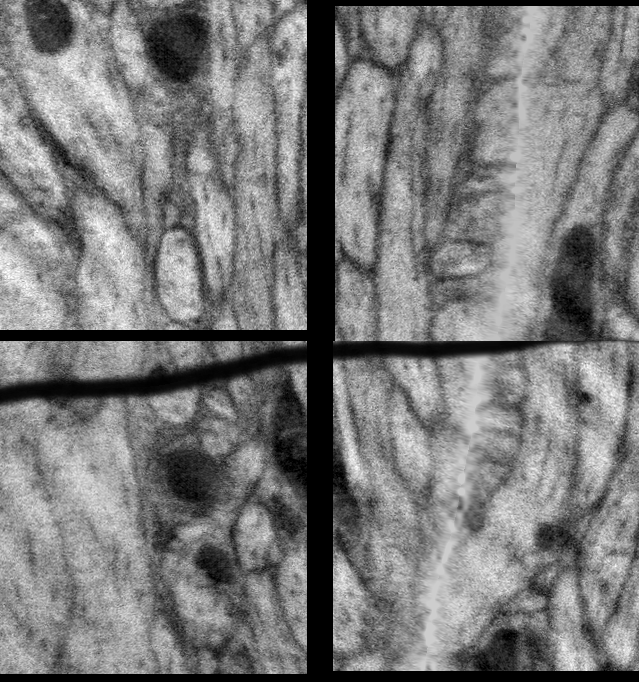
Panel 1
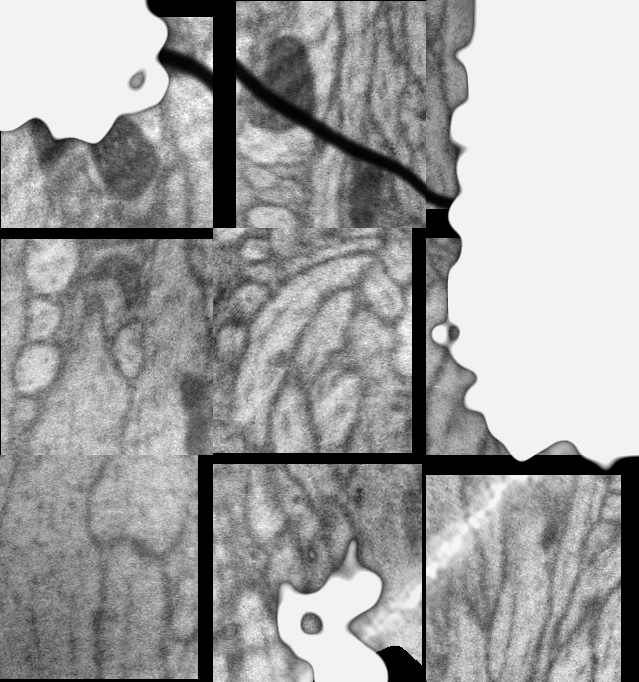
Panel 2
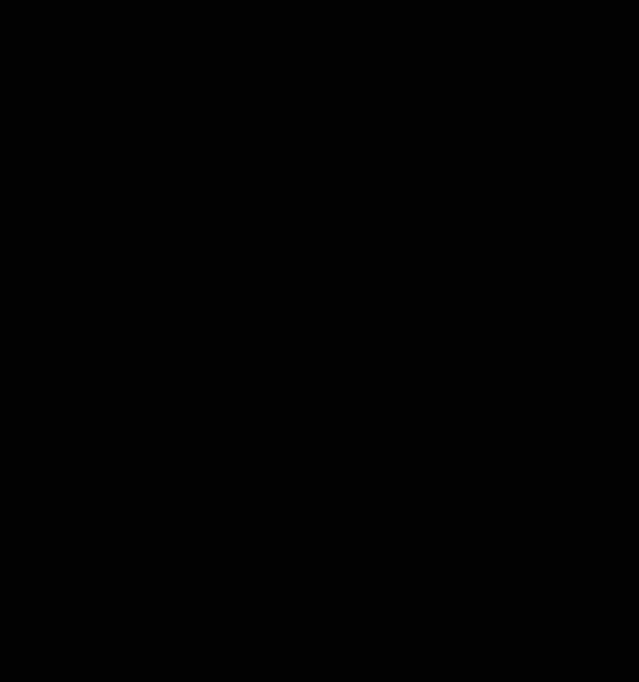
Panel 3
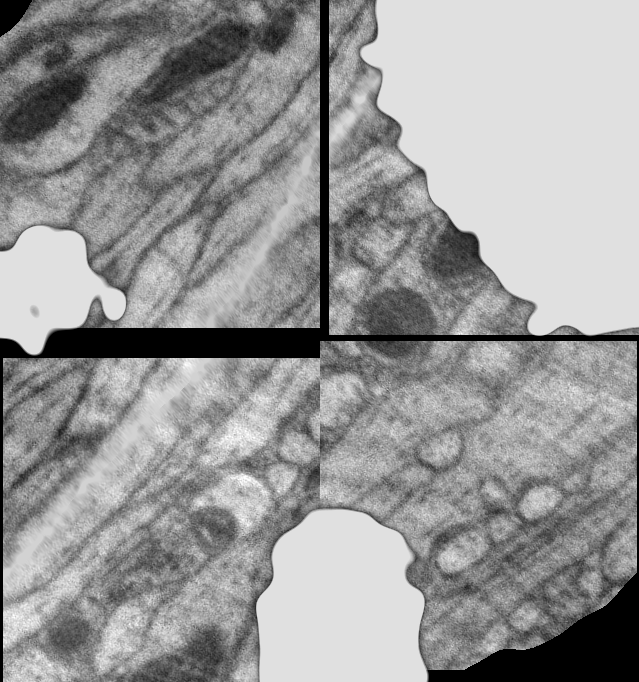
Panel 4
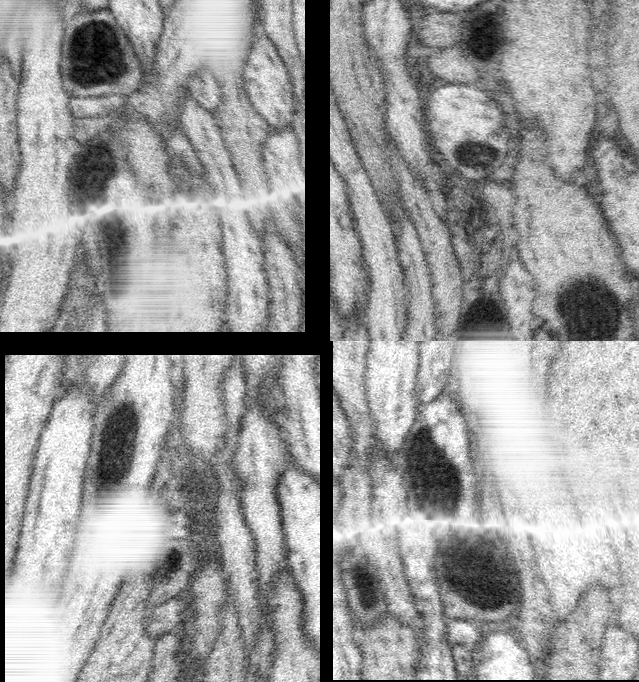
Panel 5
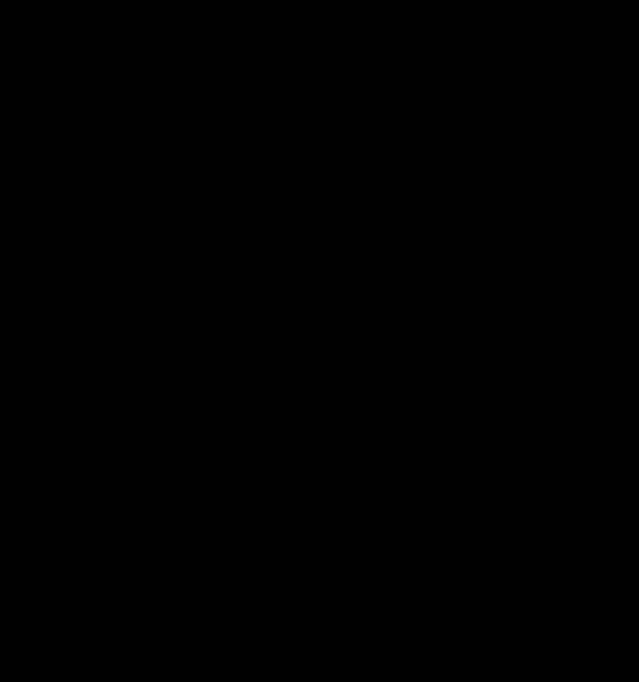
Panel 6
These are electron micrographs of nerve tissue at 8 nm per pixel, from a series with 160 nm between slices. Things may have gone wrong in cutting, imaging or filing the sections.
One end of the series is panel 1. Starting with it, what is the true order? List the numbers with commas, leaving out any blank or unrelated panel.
1, 5, 4, 2

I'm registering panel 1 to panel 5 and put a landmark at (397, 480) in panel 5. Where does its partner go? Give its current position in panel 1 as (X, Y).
(251, 581)

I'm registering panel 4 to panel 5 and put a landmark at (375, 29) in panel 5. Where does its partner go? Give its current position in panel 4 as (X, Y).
(269, 400)

